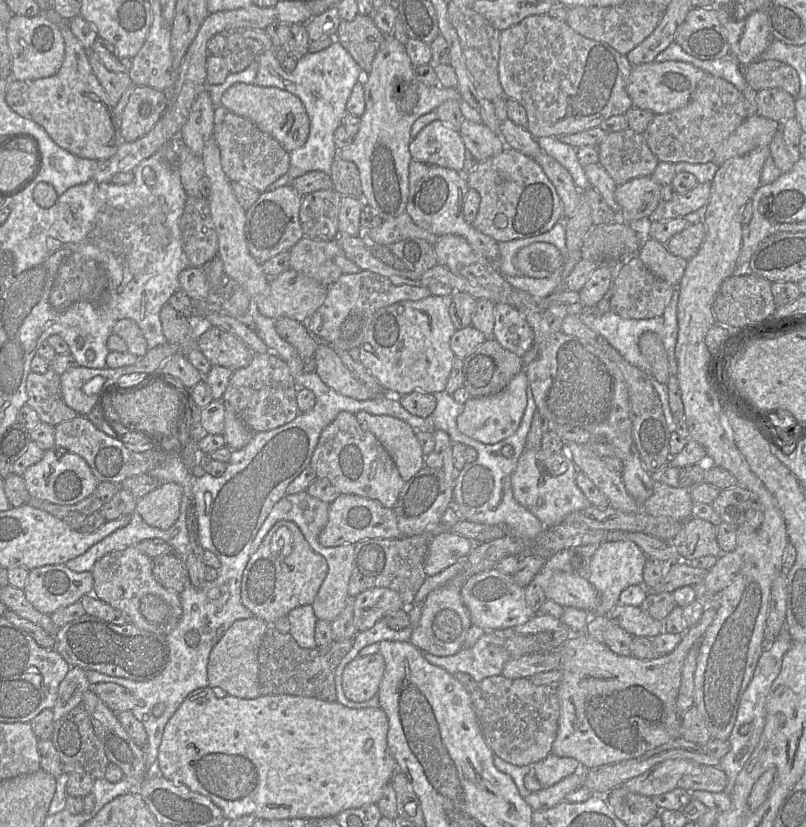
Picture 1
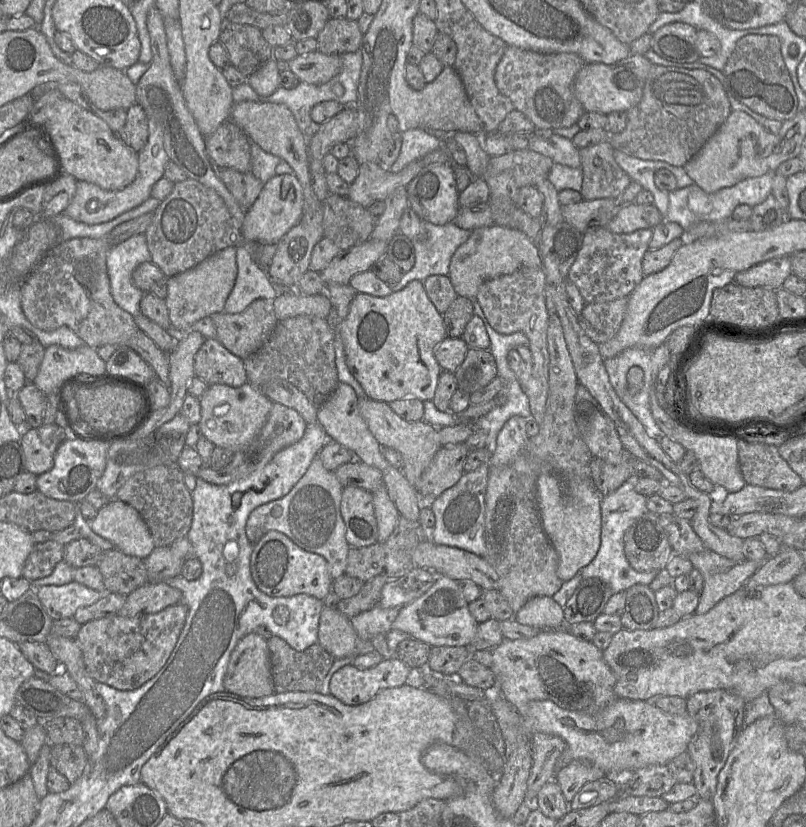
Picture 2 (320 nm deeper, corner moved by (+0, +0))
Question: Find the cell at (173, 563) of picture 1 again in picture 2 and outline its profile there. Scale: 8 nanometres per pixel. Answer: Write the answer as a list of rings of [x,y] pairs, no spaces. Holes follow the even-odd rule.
[[[118,549],[103,551],[96,566],[102,574],[106,591],[128,596],[138,587],[148,583],[143,560],[124,554]]]

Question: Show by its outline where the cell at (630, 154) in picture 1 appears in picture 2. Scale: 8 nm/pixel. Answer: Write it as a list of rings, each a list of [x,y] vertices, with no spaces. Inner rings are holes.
[[[609,140],[579,149],[583,172],[583,200],[603,198],[619,200],[632,182],[614,158],[615,149]]]

